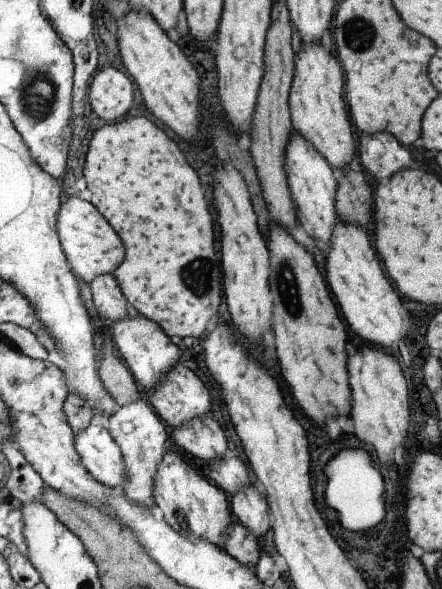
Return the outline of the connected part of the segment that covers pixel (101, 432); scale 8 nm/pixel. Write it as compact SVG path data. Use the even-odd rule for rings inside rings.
M88 424L74 435L75 448L87 471L97 482L121 489L126 471L123 455L110 432L99 425Z

